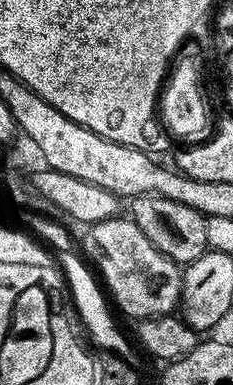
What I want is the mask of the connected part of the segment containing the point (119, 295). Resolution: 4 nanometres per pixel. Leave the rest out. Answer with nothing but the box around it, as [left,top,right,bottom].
[82,216,182,320]

